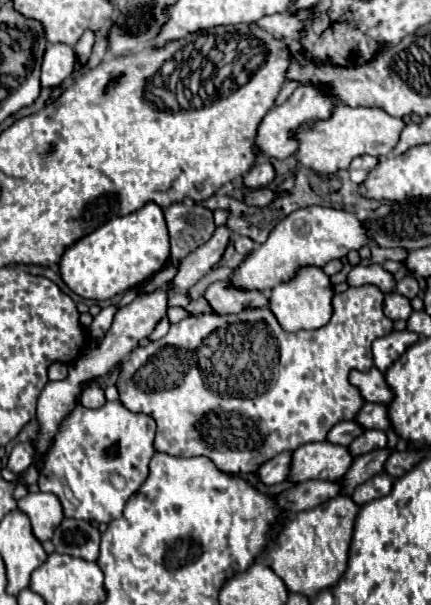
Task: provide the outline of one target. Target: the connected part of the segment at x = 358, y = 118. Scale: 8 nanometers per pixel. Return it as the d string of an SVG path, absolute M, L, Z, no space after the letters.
M334 105L332 115L328 119L304 123L298 129L294 129L294 139L298 141L296 159L300 165L316 173L330 175L340 169L348 169L350 161L358 155L366 155L366 153L374 157L388 155L398 143L402 127L404 127L402 119L396 119L378 107Z

